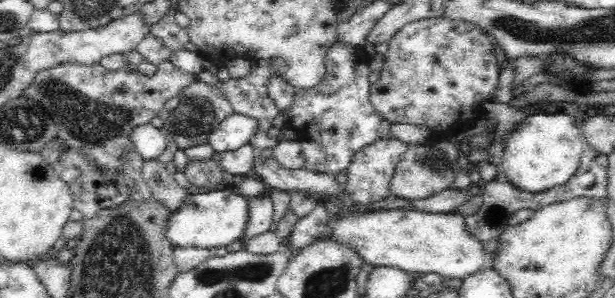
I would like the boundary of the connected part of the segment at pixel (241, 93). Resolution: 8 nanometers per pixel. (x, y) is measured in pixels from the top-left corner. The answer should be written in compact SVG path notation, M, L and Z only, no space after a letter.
M266 60L254 61L250 74L242 79L220 82L211 71L198 74L201 82L219 88L230 101L234 113L255 118L259 122L260 132L267 132L272 118L277 120L280 117L278 107L267 92L271 76L271 65Z

